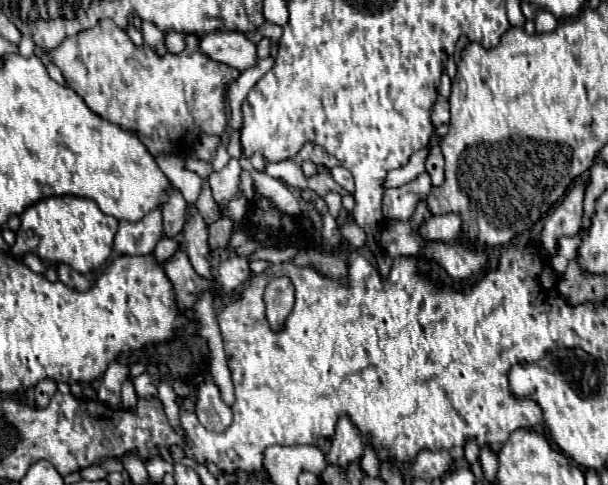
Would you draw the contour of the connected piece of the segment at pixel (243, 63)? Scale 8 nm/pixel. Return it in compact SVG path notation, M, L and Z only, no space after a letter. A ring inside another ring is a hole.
M218 30L200 36L198 50L214 62L246 70L256 64L256 46L246 40L242 32Z

